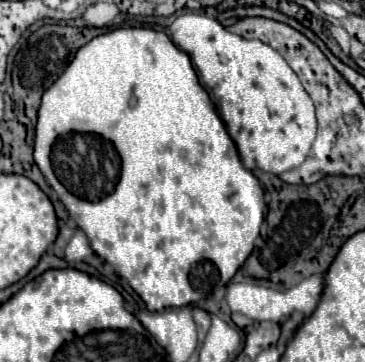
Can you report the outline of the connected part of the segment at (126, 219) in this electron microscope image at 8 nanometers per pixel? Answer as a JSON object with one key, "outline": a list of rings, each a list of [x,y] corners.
{"outline":[[[116,28],[92,38],[92,42],[84,44],[76,52],[74,60],[60,74],[60,78],[42,94],[34,138],[34,162],[60,196],[60,202],[66,206],[70,218],[80,230],[86,232],[92,250],[132,286],[132,290],[152,312],[168,306],[190,306],[206,298],[212,290],[224,288],[250,256],[265,219],[264,190],[258,178],[240,162],[236,144],[226,132],[226,126],[220,120],[208,92],[202,88],[188,54],[176,48],[164,32],[152,28]]]}

